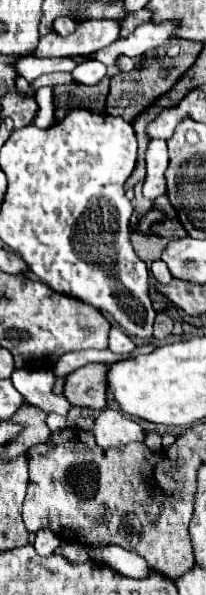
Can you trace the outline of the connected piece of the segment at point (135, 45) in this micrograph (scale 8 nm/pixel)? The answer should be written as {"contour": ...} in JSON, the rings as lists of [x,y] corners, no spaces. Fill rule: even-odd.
{"contour":[[[179,21],[145,23],[145,25],[139,25],[129,37],[111,43],[107,49],[95,51],[93,57],[105,65],[113,65],[117,55],[129,55],[129,57],[145,55],[149,49],[169,45],[175,39],[177,29],[179,29]]]}

